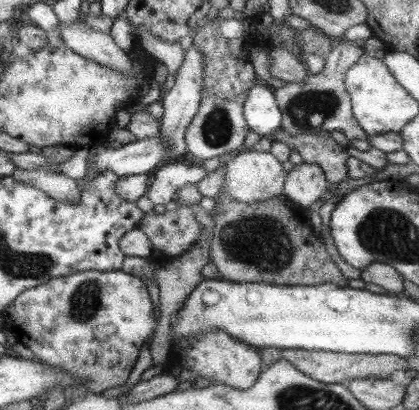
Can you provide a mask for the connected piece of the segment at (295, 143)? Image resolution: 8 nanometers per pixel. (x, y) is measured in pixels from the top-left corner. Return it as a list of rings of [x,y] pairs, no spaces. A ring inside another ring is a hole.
[[[278,128],[266,138],[286,144],[289,150],[298,152],[305,163],[316,164],[325,173],[326,182],[340,182],[347,179],[346,148],[338,145],[329,133],[318,132],[290,136]]]

